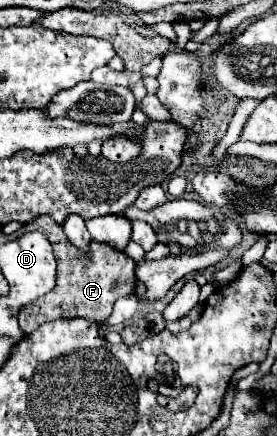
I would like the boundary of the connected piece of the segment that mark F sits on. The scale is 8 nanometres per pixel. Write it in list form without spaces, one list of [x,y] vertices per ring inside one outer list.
[[[49,215],[37,217],[27,231],[43,231],[47,239],[51,241],[55,259],[57,259],[57,285],[51,293],[39,297],[39,301],[33,301],[31,305],[25,305],[19,309],[19,325],[23,333],[31,333],[41,323],[55,321],[55,319],[83,317],[95,323],[103,323],[109,319],[113,303],[119,297],[127,297],[133,293],[135,261],[127,257],[125,253],[94,240],[89,243],[89,251],[83,253],[75,245],[69,243],[69,239],[63,233],[63,227]]]

